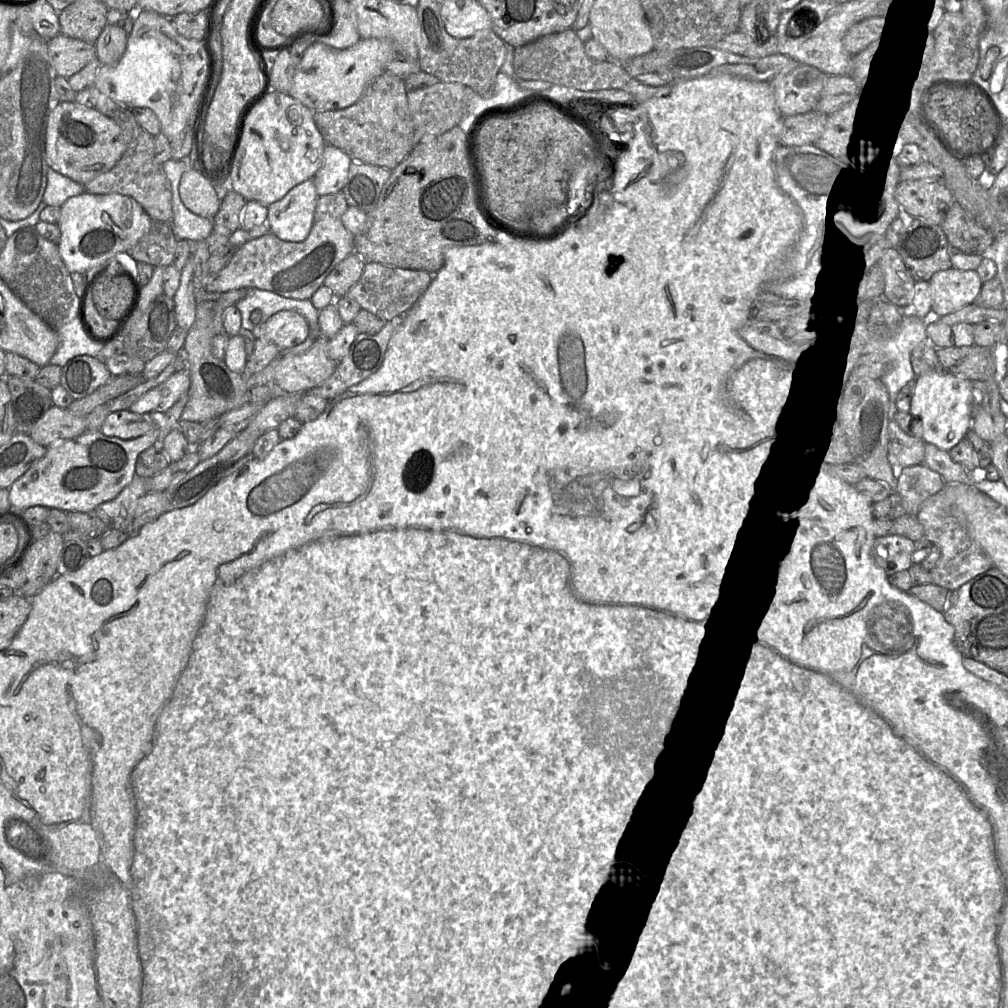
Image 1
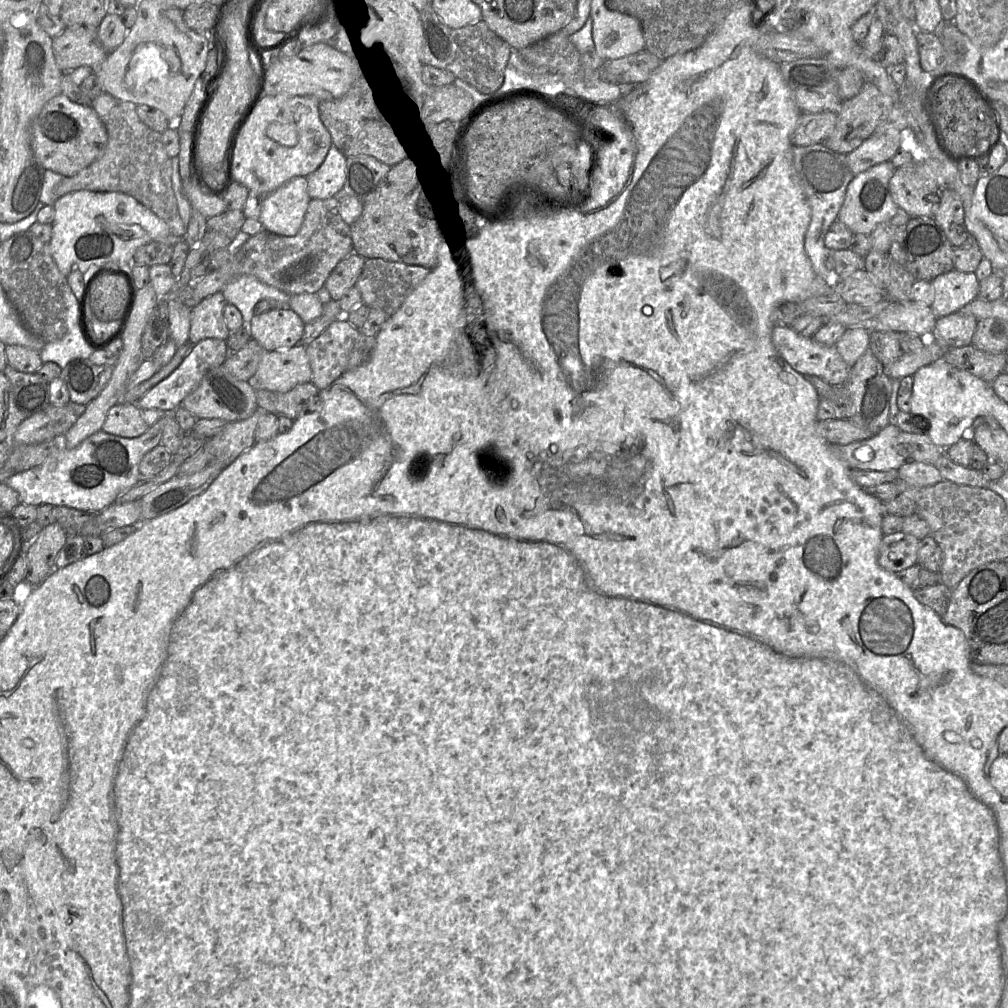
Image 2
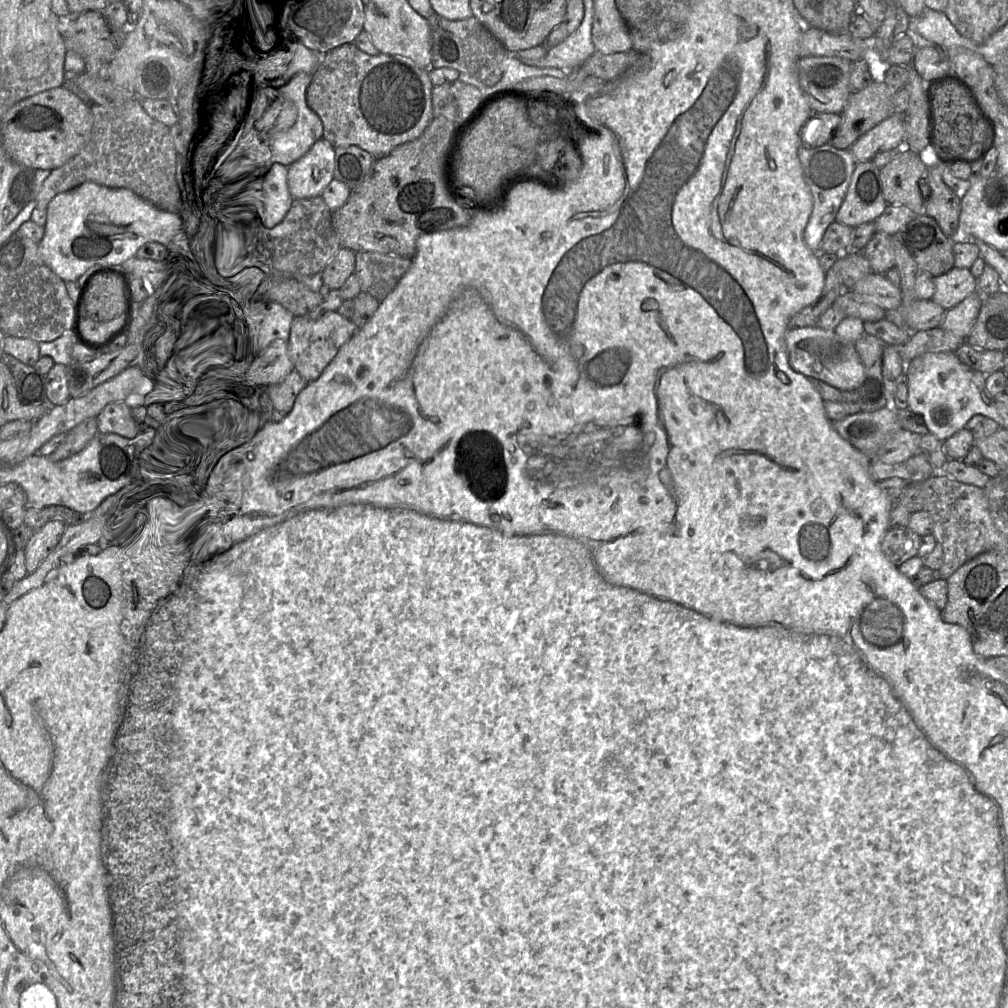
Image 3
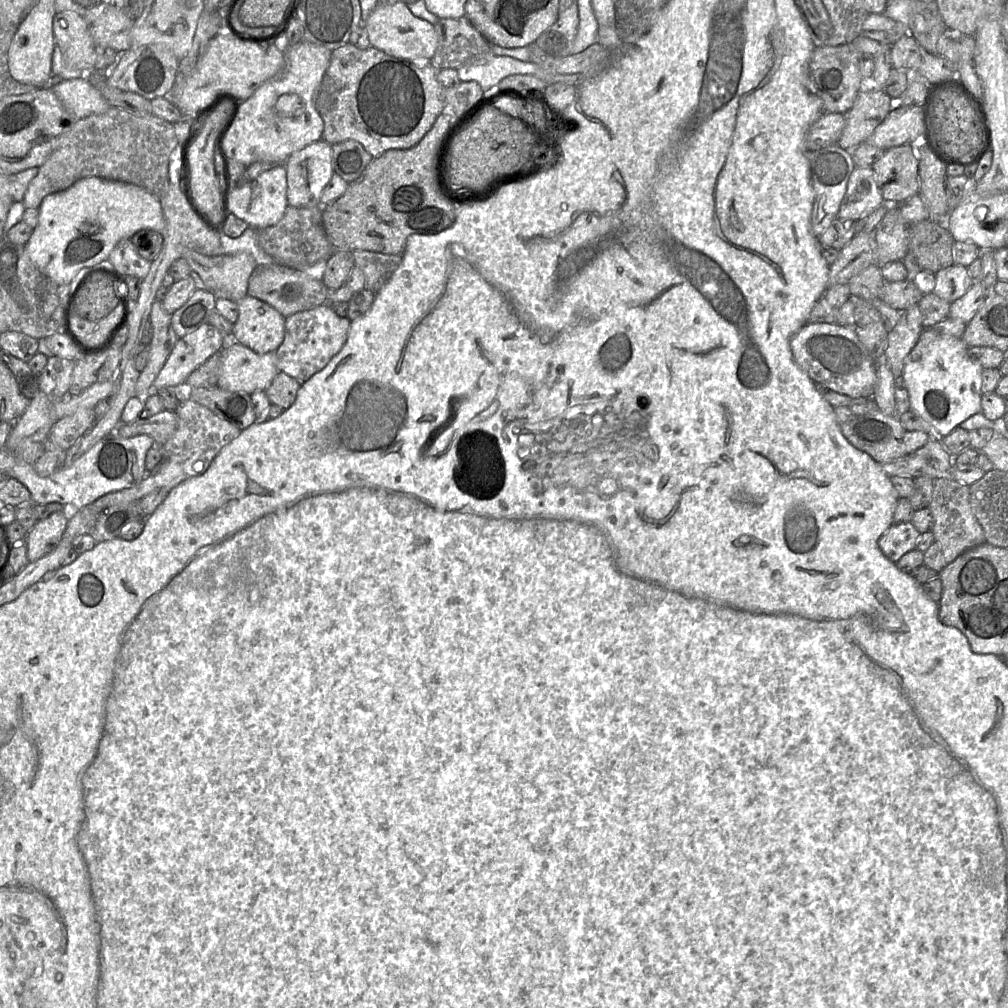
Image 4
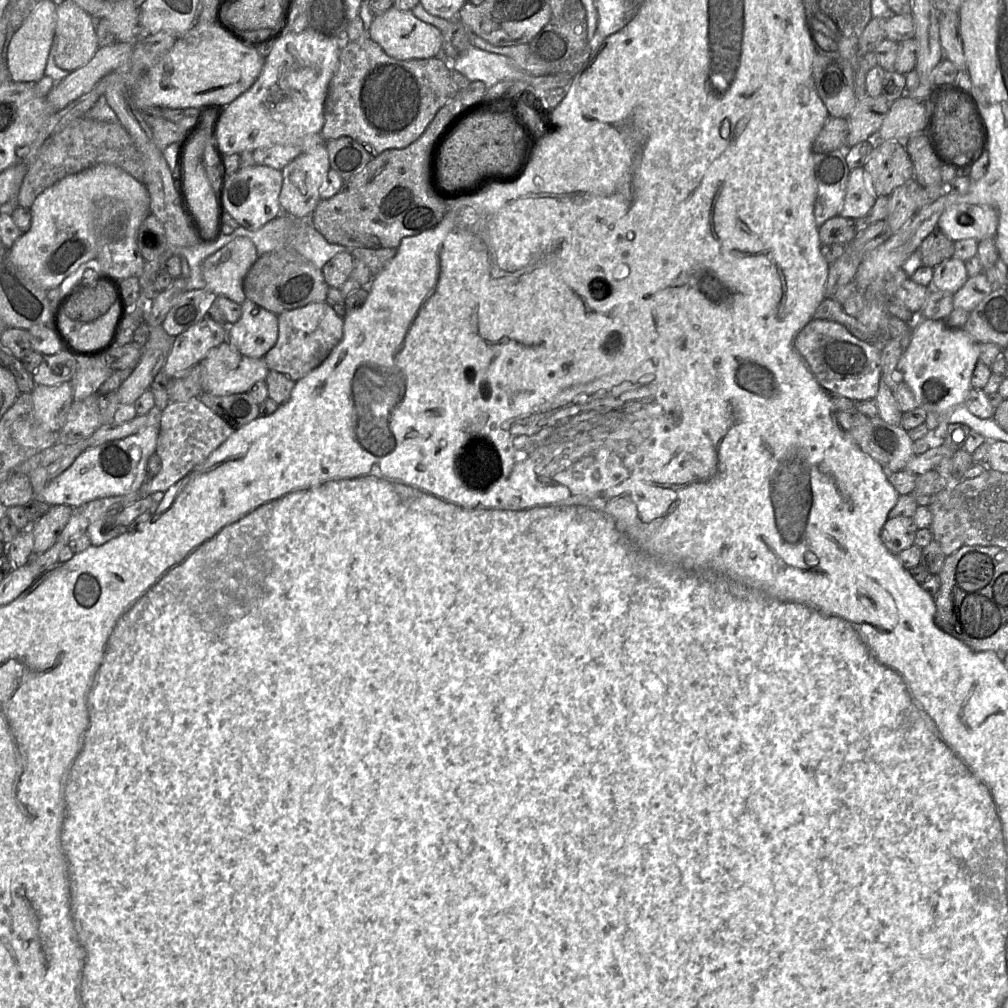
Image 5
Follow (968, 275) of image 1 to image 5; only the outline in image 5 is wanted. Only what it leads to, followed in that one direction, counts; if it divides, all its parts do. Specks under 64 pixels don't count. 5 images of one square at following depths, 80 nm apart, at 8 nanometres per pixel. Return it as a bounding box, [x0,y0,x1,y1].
[931,256,968,295]

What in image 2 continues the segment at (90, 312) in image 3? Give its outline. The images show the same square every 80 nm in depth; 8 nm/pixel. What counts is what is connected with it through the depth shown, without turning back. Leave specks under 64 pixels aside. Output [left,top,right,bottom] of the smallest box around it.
[87,271,131,322]

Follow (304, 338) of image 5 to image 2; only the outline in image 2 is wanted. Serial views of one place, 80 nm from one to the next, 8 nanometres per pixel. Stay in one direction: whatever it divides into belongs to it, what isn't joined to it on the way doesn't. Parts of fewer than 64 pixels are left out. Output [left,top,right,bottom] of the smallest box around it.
[306,315,360,390]

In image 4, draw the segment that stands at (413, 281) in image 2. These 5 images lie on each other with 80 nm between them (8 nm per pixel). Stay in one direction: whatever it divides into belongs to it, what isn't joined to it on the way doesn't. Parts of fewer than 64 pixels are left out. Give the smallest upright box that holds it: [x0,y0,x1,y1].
[352,250,402,294]

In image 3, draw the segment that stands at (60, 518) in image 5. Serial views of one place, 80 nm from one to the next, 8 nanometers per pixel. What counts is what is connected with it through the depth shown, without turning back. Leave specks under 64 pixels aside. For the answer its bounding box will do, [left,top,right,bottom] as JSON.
[24,520,66,574]

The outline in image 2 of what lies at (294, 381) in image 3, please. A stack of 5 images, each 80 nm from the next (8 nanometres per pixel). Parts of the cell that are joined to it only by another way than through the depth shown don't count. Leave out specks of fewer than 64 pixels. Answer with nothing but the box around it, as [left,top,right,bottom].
[256,382,318,420]

